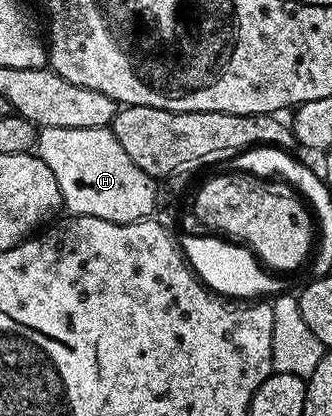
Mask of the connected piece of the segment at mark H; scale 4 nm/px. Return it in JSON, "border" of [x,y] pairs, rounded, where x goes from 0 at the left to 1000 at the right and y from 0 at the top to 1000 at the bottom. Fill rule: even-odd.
{"border":[[[337,305],[241,308],[238,313],[127,308],[111,322],[105,365],[130,389],[142,389],[142,399],[154,399],[154,418],[166,418],[166,438],[178,438],[193,498],[208,500],[211,512],[310,524],[349,538],[401,538],[413,529],[458,522],[461,500],[476,498],[464,425],[419,409],[419,399],[395,389],[383,361],[358,351],[358,332],[346,332]]]}

